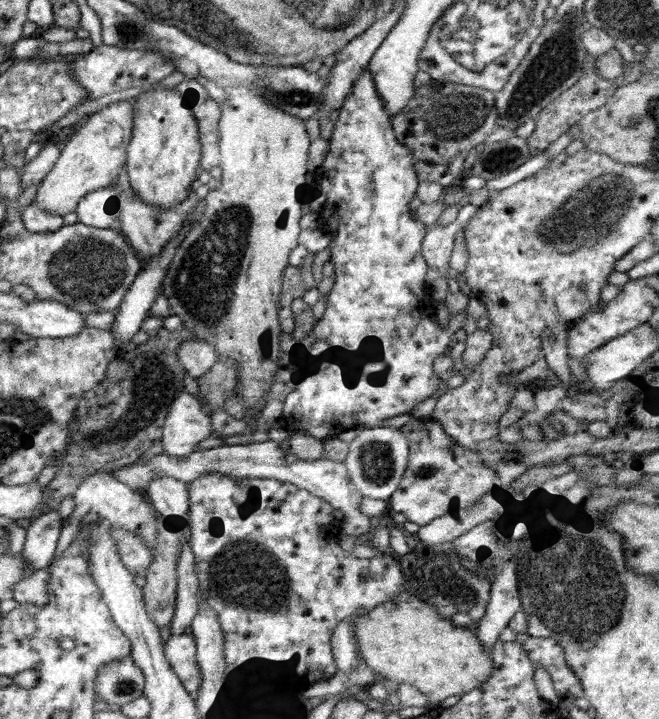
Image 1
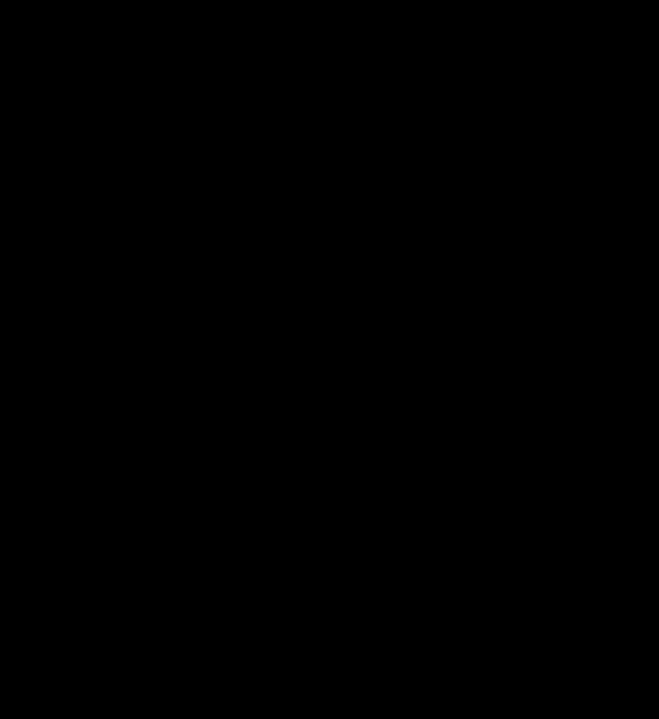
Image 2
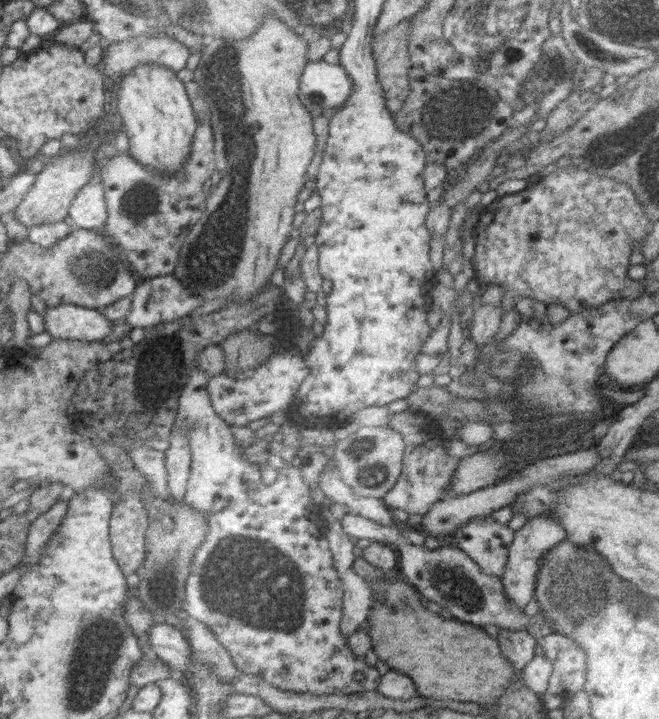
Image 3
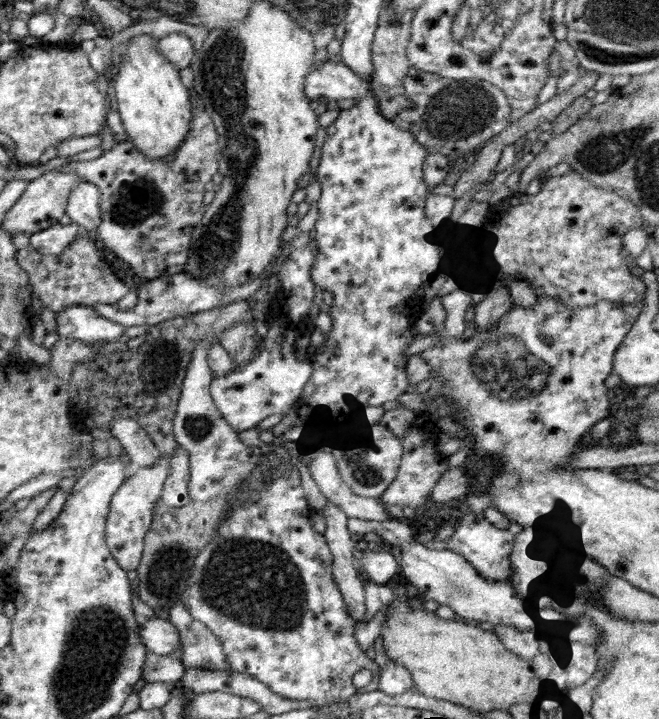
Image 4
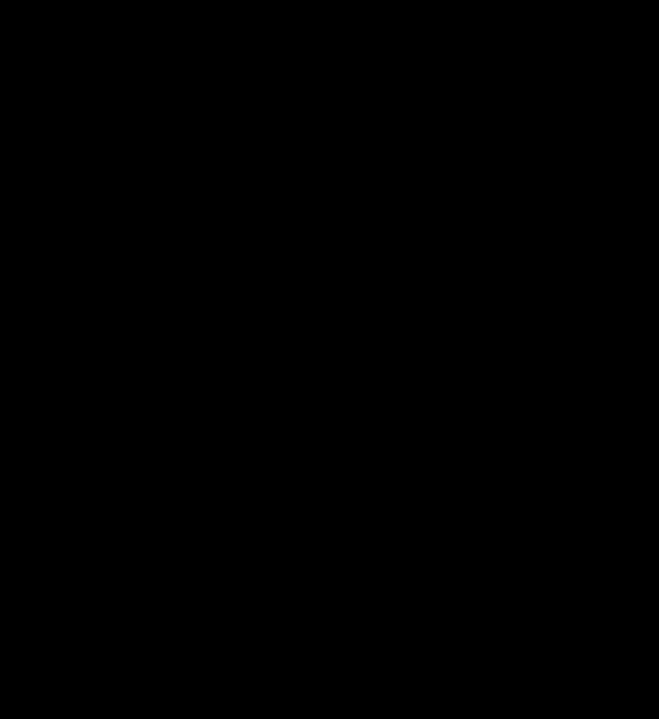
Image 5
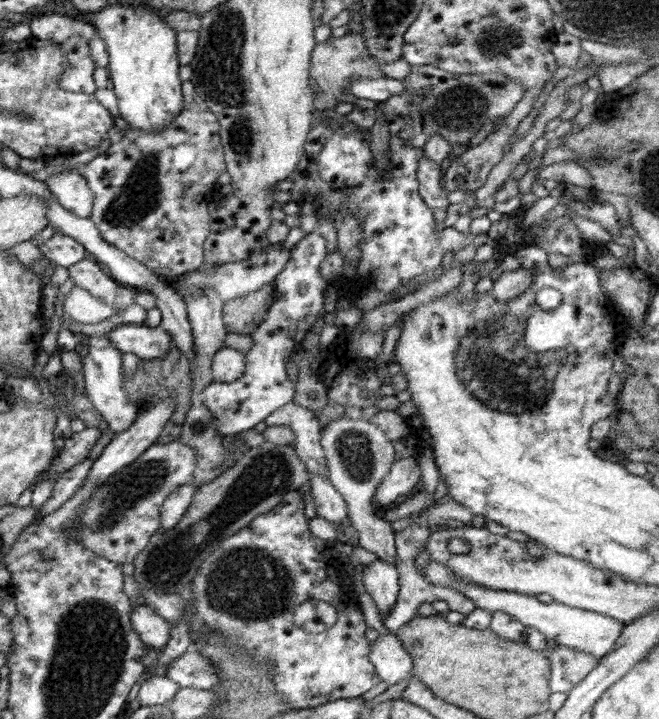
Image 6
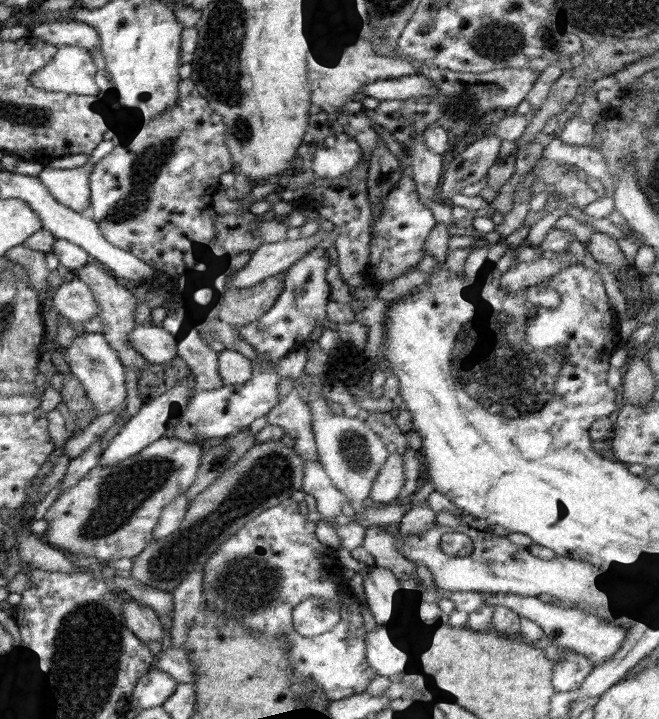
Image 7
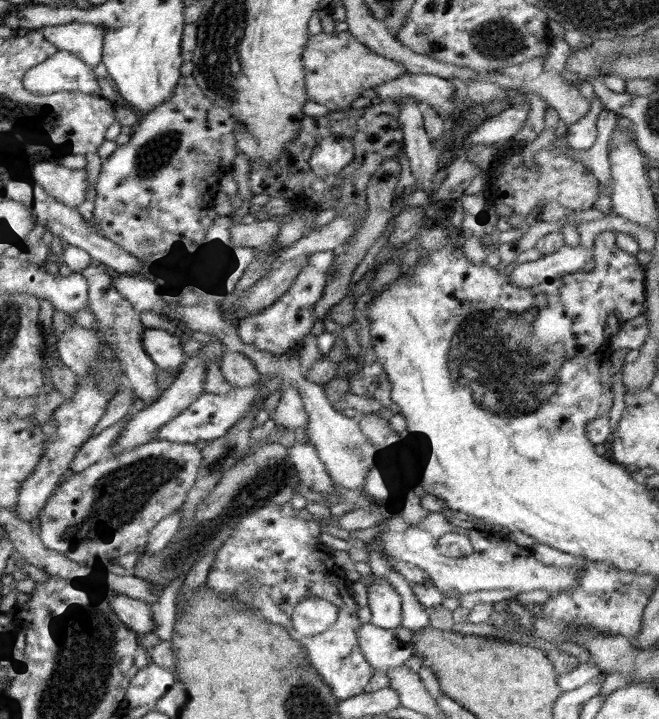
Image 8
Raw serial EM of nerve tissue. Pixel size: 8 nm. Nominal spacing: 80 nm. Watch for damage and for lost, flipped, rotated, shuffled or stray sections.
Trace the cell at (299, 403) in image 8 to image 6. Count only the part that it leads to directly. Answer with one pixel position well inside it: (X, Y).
(304, 424)

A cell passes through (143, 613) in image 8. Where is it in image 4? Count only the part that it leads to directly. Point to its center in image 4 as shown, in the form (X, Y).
(160, 637)

